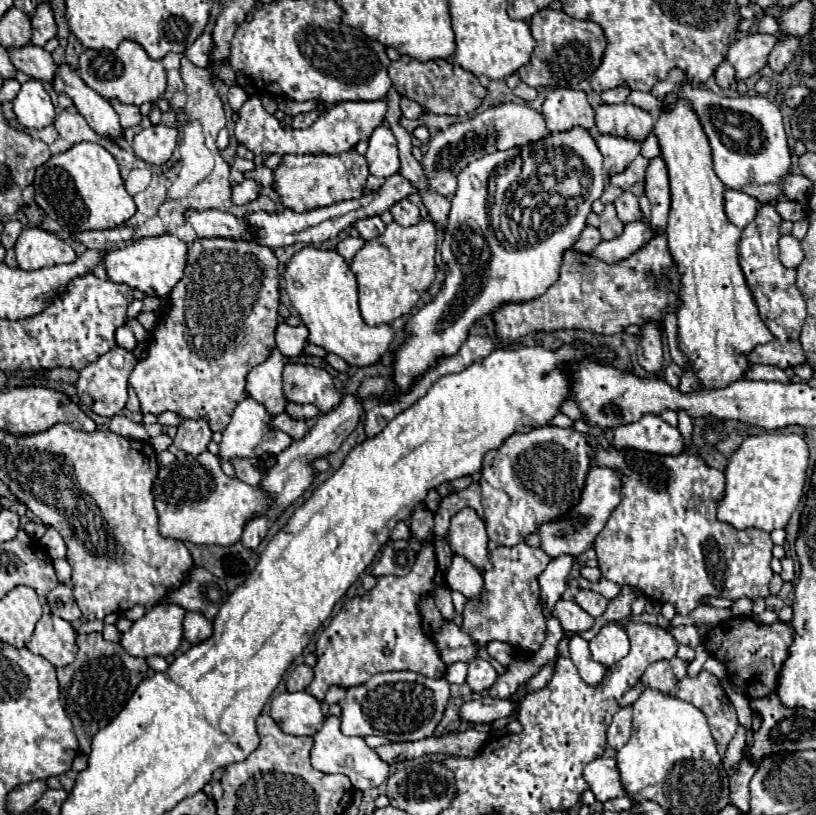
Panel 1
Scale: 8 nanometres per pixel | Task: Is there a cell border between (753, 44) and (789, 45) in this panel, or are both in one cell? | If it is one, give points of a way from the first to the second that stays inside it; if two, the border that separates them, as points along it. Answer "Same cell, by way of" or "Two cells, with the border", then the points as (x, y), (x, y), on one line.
Two cells, with the border (768, 69), (768, 57), (769, 54), (772, 52), (772, 49), (776, 46), (776, 43), (778, 42), (778, 36)

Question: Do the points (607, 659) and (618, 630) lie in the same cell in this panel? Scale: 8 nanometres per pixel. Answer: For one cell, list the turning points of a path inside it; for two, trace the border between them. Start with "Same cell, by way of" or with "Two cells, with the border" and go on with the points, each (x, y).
Same cell, by way of (612, 643)

